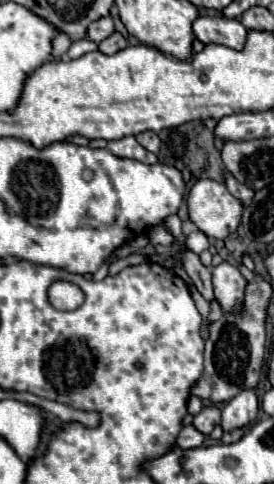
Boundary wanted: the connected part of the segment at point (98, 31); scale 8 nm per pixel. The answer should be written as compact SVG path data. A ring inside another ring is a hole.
M102 17L102 19L98 19L98 21L94 21L94 23L88 25L86 37L92 39L94 43L100 43L100 41L104 41L106 37L110 37L112 33L114 33L114 23L112 23L112 19L110 19L110 17Z

